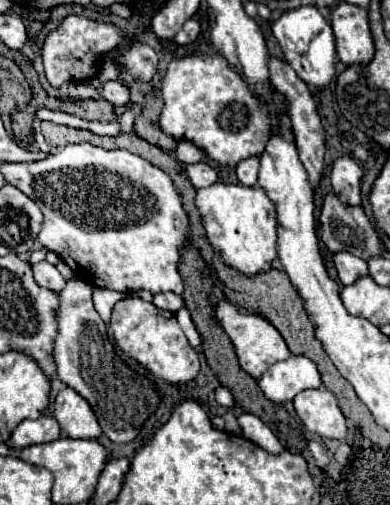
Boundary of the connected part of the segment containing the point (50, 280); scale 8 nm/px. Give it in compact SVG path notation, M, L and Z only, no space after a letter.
M39 262L39 264L33 264L33 276L35 276L35 282L47 290L53 290L53 292L59 292L65 288L65 280L63 276L59 274L59 270L49 264L49 262Z

